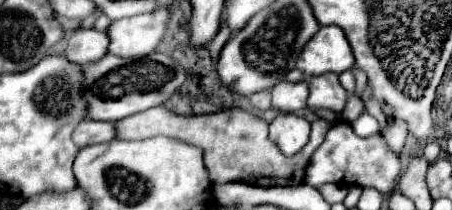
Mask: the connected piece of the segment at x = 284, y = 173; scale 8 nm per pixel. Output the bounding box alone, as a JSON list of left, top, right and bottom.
[115,106,333,186]

